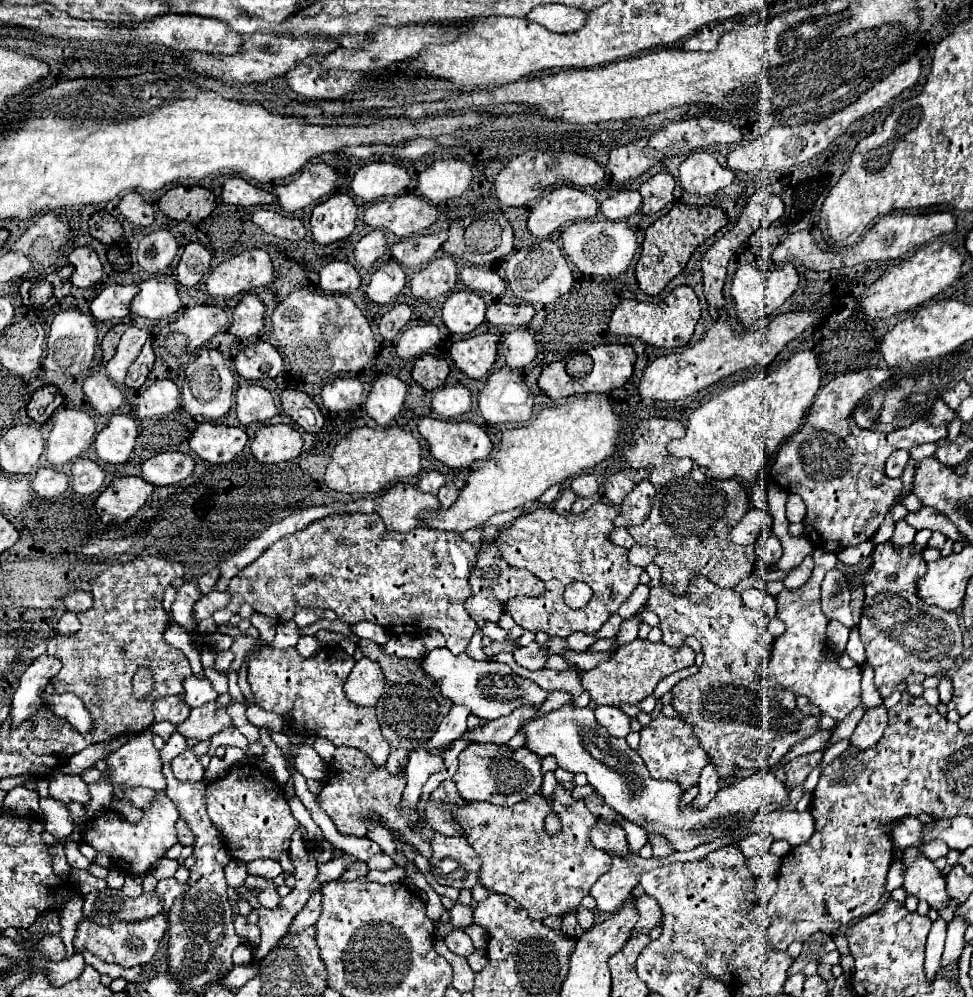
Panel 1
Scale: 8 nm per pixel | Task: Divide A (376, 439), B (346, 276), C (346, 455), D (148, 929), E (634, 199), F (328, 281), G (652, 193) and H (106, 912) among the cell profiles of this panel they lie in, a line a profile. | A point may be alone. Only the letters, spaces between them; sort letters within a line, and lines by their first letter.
A C
B F
D
E
G
H

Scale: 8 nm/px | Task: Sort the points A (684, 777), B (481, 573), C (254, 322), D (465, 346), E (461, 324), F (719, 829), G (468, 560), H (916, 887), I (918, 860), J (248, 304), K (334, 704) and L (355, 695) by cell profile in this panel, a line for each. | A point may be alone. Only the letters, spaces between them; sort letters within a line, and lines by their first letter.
A
B
C J
D
E
F
G
H I
K
L

